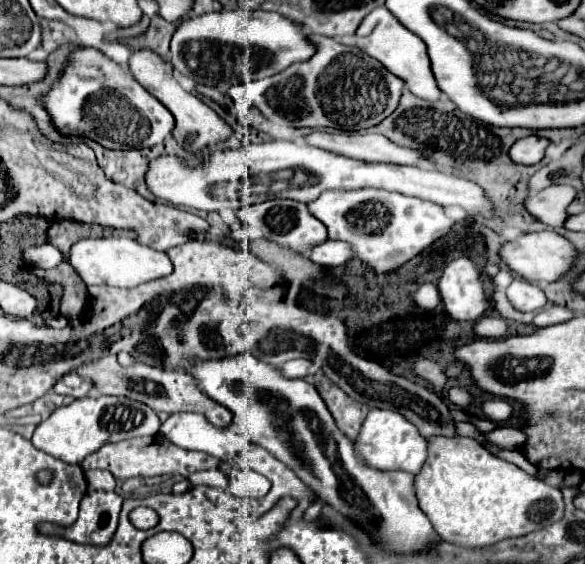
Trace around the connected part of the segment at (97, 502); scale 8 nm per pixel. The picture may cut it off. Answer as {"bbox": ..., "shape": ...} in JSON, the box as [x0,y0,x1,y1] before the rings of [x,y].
{"bbox":[39,491,123,545],"shape":[[[89,491],[79,509],[79,519],[69,529],[61,529],[55,525],[39,525],[43,533],[55,533],[67,537],[77,543],[91,543],[91,545],[105,545],[111,541],[117,519],[121,511],[123,497],[115,491]]]}

